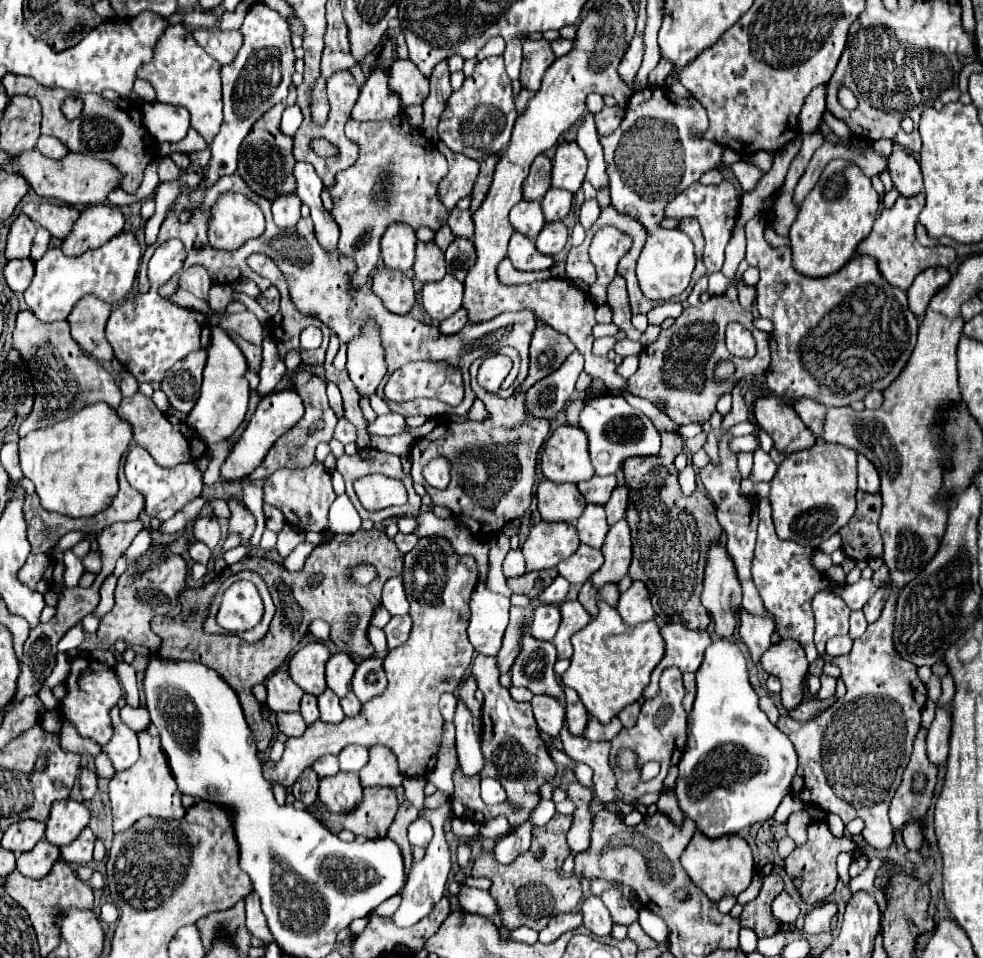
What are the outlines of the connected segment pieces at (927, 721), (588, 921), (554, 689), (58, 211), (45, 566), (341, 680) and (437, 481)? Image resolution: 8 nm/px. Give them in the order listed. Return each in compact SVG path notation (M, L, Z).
M927 700L922 709L921 726L929 728L934 717L935 717L936 705L931 701Z
M589 897L583 901L581 905L581 913L583 913L583 925L597 937L605 937L611 935L611 915L607 911L607 907L603 905L603 901L599 897Z
M531 631L523 633L523 647L521 653L511 667L511 679L515 687L527 687L535 695L545 693L557 697L565 703L563 687L555 677L553 663L555 663L555 647L553 643L533 639Z
M25 203L23 213L45 227L53 237L65 239L79 217L79 211L71 205L51 205L51 203Z
M41 553L41 555L29 555L25 565L19 569L17 577L21 581L27 581L27 587L35 591L47 591L49 581L53 581L51 573L53 573L53 561Z
M335 653L327 661L327 687L337 695L343 697L349 693L349 685L355 673L355 663L347 653Z
M441 457L441 459L433 459L425 469L423 475L428 485L437 489L445 489L449 484L451 477L449 477L449 463Z

